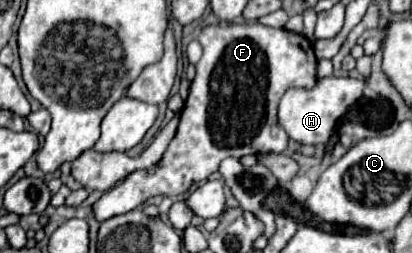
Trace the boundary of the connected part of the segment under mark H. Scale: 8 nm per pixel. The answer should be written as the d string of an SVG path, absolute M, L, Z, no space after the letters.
M329 76L319 78L311 90L289 88L279 102L279 126L299 144L327 144L337 122L345 116L349 106L363 98L363 90L369 86L363 78L353 76Z

